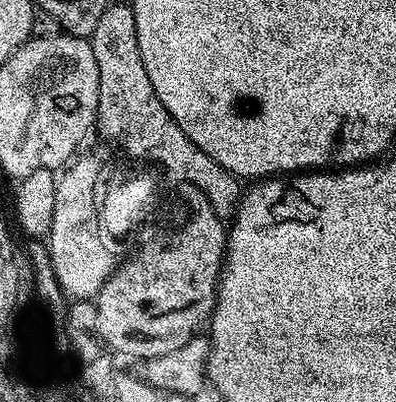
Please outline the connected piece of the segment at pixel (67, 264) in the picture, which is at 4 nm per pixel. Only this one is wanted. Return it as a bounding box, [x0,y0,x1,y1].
[48,153,116,301]

